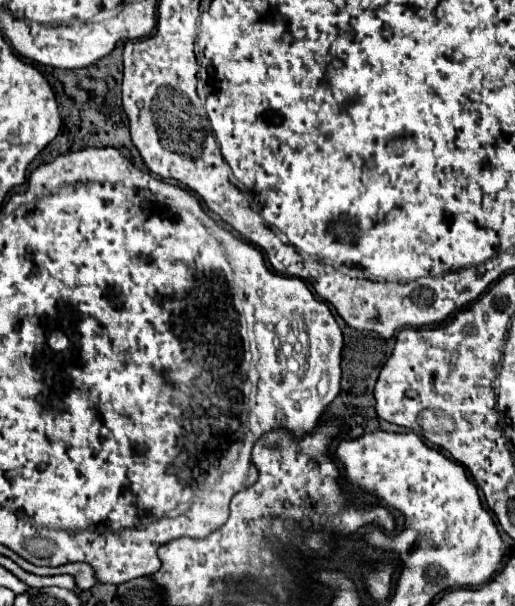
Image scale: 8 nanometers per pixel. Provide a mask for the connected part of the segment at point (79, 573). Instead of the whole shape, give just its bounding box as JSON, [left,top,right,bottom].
[26,560,98,590]

